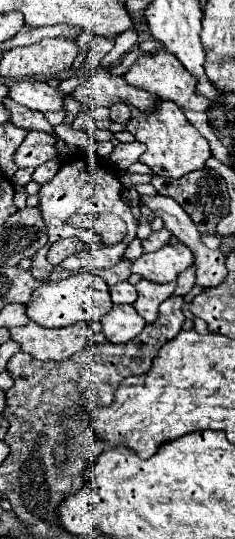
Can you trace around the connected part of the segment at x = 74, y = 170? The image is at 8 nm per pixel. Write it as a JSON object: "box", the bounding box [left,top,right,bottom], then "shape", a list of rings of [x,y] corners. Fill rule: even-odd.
{"box":[40,158,136,272],"shape":[[[70,158],[68,162],[64,162],[58,170],[58,174],[40,186],[40,210],[42,210],[42,218],[48,226],[48,236],[50,236],[50,244],[62,238],[70,238],[76,236],[84,248],[72,256],[68,256],[64,262],[60,262],[60,266],[64,270],[72,270],[72,272],[80,272],[84,268],[92,270],[92,268],[112,268],[116,266],[120,260],[124,260],[124,252],[128,248],[128,244],[136,238],[136,218],[130,212],[130,206],[122,200],[122,182],[118,180],[118,174],[114,168],[108,170],[96,170],[96,168],[82,168],[82,160],[80,158]],[[102,212],[110,212],[116,214],[120,220],[126,222],[126,236],[122,242],[106,246],[102,236],[94,232],[94,220],[98,214]]]}

